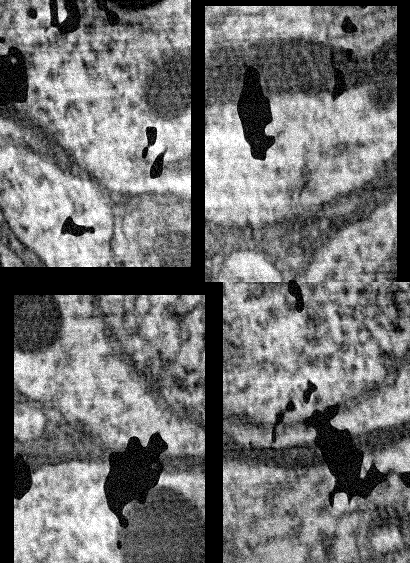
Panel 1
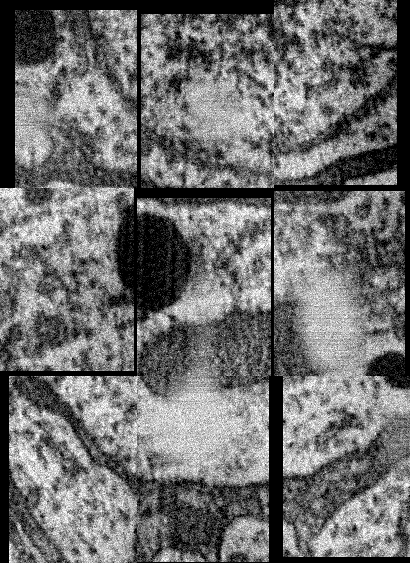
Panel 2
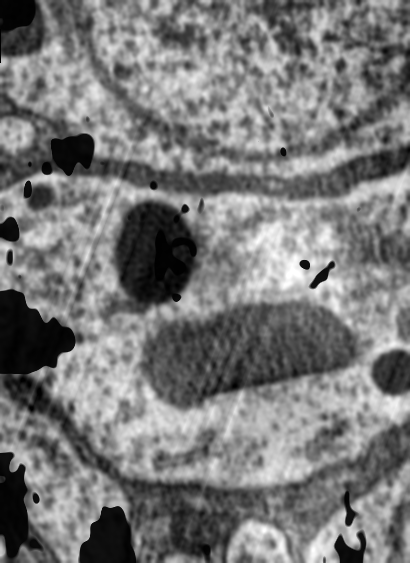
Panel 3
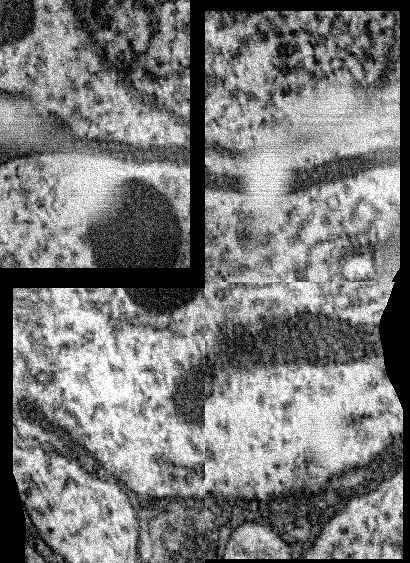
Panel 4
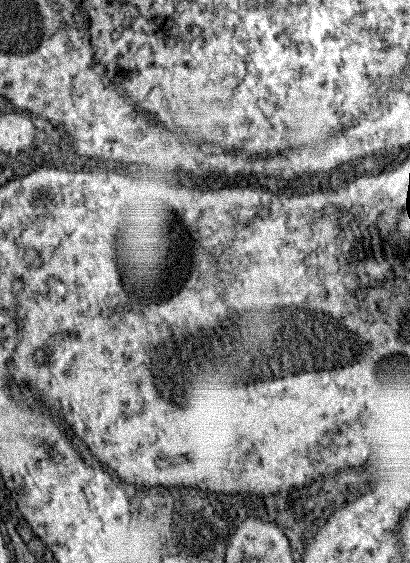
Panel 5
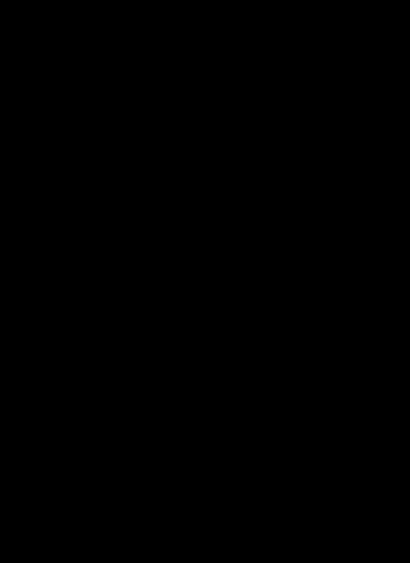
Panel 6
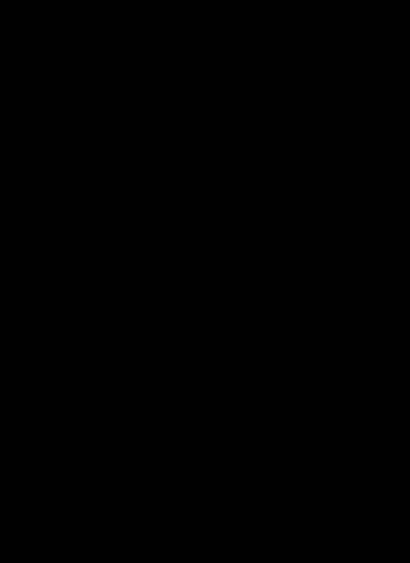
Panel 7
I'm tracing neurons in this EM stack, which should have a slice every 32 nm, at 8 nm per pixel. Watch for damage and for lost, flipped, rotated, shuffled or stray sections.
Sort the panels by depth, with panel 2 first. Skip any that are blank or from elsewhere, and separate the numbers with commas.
2, 3, 5, 1, 4

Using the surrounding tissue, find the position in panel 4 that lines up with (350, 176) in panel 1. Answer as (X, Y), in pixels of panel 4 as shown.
(357, 447)

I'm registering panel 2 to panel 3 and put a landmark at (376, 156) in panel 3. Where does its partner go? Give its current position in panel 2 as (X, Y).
(363, 152)

